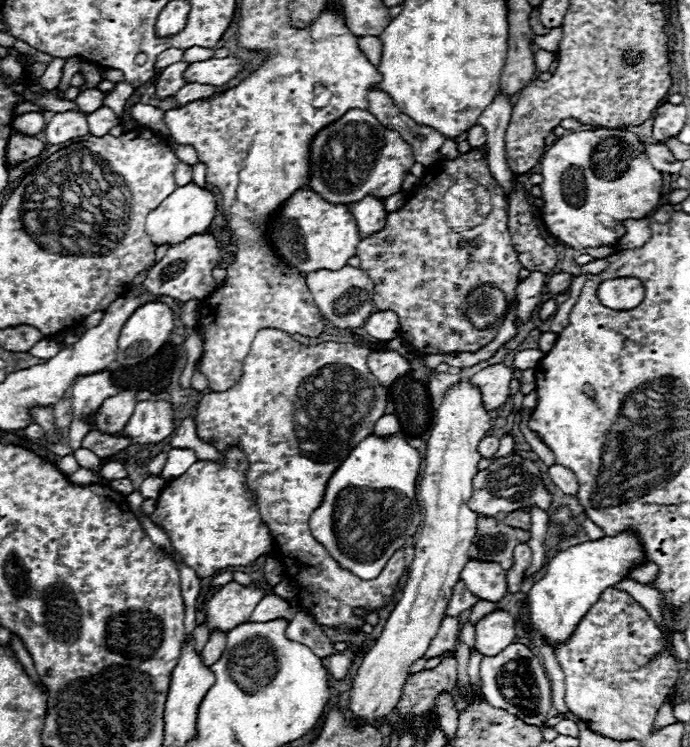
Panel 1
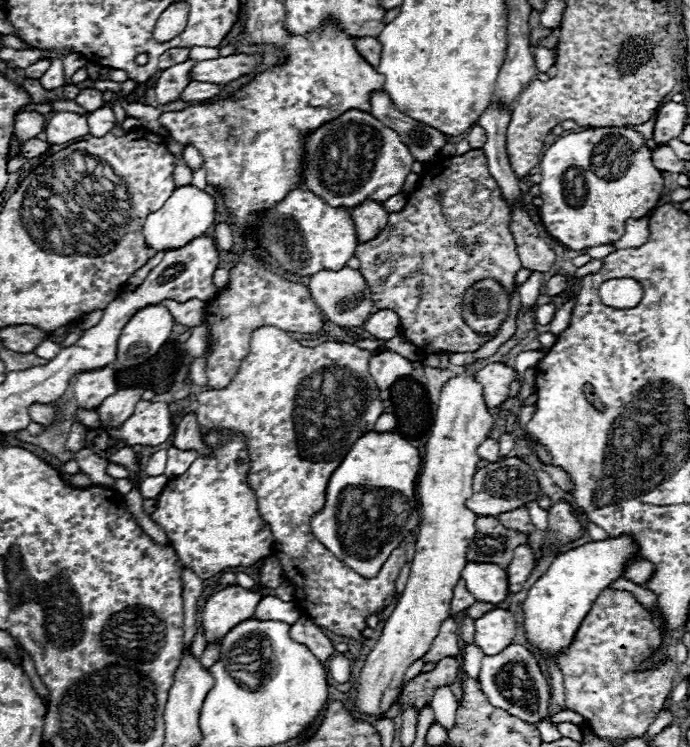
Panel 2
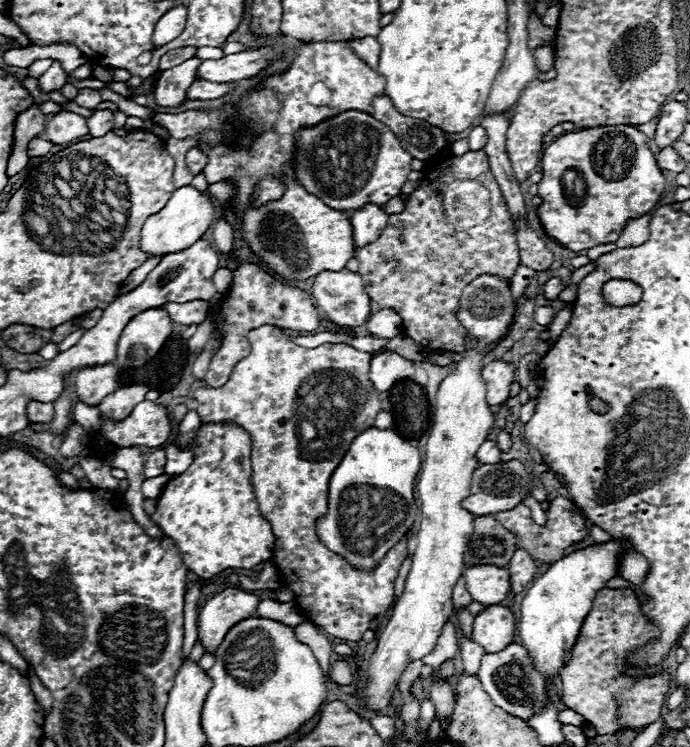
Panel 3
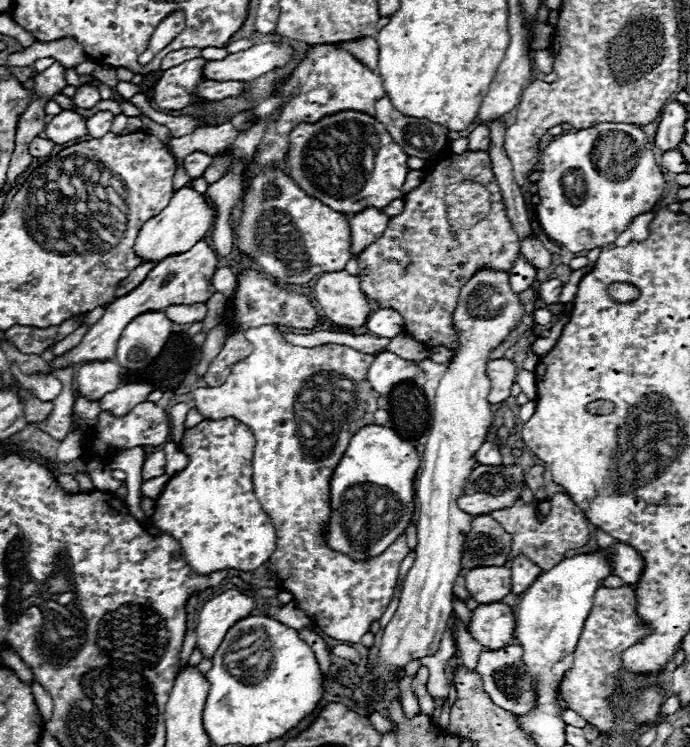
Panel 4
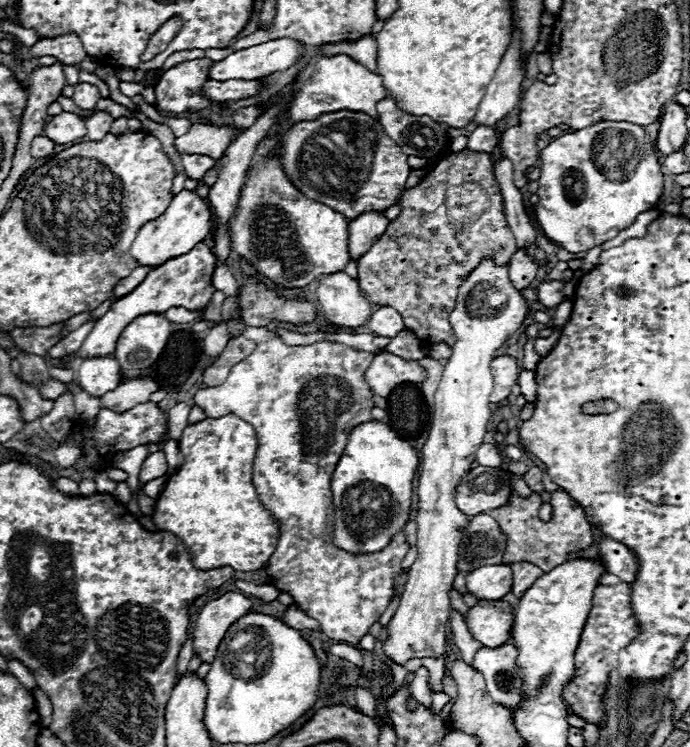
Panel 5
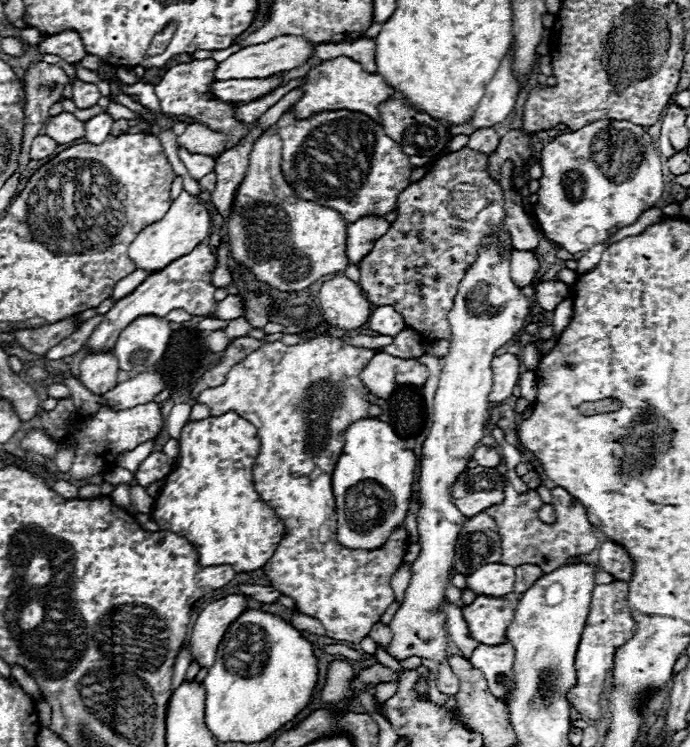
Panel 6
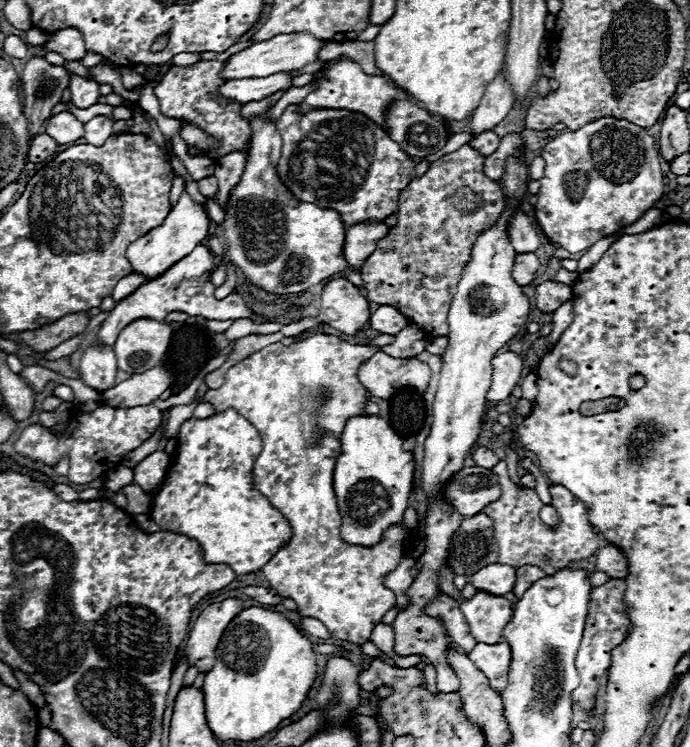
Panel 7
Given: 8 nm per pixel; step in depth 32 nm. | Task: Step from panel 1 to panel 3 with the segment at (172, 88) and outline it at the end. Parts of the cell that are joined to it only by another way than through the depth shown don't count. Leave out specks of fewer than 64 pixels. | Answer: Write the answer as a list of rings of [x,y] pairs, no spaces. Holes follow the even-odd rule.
[[[190,58],[174,68],[164,70],[154,88],[156,104],[166,106],[166,108],[182,106],[188,100],[186,98],[188,88],[196,82],[196,70],[200,64],[202,64],[202,60]]]

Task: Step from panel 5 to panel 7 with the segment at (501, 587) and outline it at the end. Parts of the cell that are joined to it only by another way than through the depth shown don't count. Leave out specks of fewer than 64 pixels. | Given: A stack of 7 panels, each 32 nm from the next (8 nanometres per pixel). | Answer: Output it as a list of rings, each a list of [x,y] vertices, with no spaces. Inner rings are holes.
[[[490,564],[478,570],[472,578],[472,584],[476,590],[484,590],[496,596],[504,596],[512,592],[516,584],[516,568],[508,564]]]

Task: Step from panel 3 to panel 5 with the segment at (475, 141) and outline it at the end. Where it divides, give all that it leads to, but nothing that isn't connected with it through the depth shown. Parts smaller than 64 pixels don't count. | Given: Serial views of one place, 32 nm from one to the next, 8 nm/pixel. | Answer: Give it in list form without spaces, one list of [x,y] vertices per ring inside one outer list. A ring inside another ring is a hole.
[[[478,126],[470,136],[468,136],[468,148],[474,152],[486,152],[490,154],[496,148],[496,132],[494,128],[488,126]]]

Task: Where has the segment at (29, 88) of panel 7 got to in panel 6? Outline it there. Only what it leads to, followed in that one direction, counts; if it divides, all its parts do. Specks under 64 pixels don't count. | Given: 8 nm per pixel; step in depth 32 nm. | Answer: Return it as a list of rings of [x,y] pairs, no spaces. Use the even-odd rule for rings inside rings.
[[[32,62],[26,70],[24,78],[24,92],[26,92],[26,104],[24,104],[24,144],[20,152],[20,172],[26,170],[30,164],[30,142],[40,134],[42,126],[50,118],[48,110],[52,104],[60,102],[62,90],[70,84],[66,72],[60,66],[46,64],[46,62]]]

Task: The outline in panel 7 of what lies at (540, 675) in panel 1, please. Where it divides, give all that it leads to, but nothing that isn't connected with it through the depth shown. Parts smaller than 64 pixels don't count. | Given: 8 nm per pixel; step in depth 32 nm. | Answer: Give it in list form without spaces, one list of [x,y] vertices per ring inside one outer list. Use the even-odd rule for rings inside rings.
[[[506,642],[500,644],[476,644],[468,658],[480,668],[486,678],[490,680],[490,686],[500,692],[506,686],[508,678],[508,664],[510,664],[510,646]]]

